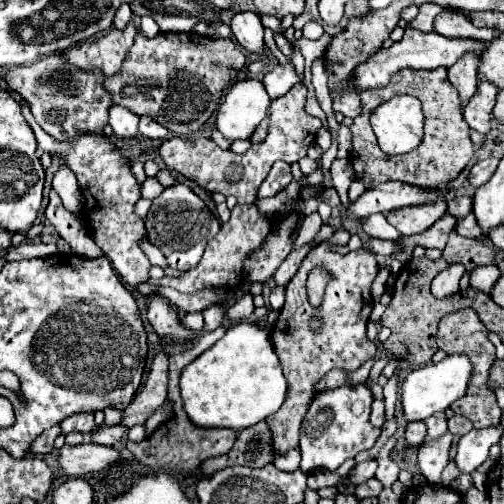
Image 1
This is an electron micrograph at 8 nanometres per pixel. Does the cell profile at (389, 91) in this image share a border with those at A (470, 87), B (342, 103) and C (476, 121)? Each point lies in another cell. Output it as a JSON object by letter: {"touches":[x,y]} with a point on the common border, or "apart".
{"A":{"touches":[454,89]},"B":{"touches":[360,107]},"C":{"touches":[464,119]}}

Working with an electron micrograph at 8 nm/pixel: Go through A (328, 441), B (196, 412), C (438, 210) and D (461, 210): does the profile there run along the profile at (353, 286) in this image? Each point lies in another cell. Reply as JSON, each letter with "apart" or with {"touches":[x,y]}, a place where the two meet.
{"A":{"touches":[304,418]},"B":{"touches":[282,373]},"C":"apart","D":"apart"}

